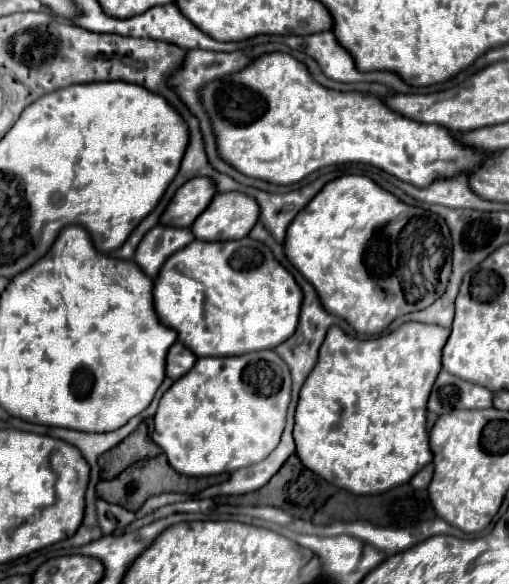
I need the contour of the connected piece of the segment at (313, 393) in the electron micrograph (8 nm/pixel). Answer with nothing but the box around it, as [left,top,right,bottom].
[293,323,449,493]

